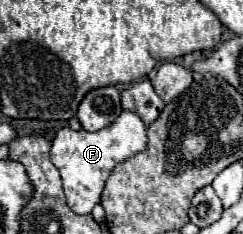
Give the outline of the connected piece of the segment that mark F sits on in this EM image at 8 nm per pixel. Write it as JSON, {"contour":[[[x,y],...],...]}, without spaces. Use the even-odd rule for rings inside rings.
{"contour":[[[122,111],[122,115],[112,125],[96,133],[88,133],[84,129],[72,131],[70,127],[60,129],[54,137],[50,159],[62,175],[68,207],[78,215],[90,213],[92,207],[100,201],[104,183],[112,173],[114,165],[134,157],[144,149],[146,149],[146,125],[136,113],[130,113],[130,111]],[[74,173],[76,173],[76,193],[74,193]]]}

